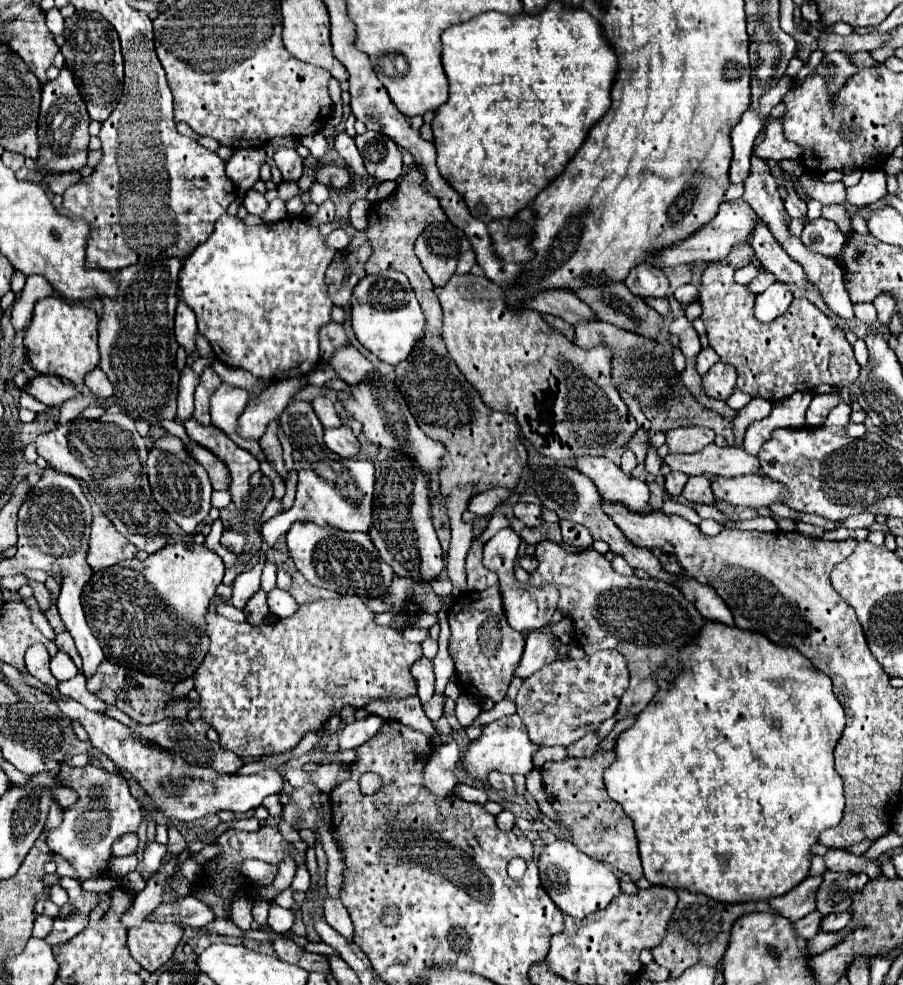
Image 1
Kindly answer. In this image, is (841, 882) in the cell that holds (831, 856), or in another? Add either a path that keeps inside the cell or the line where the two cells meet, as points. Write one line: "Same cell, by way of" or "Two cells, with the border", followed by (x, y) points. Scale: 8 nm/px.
Two cells, with the border (827, 870), (834, 872), (853, 872), (854, 874), (865, 873), (865, 875), (869, 876), (870, 880)

